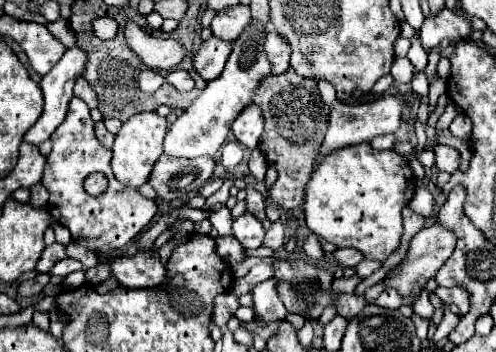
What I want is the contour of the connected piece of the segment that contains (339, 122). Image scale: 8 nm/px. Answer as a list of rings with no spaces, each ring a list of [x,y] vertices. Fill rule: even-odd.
[[[317,80],[317,88],[319,88],[319,94],[323,98],[323,102],[331,108],[331,114],[329,114],[329,130],[323,138],[323,144],[319,148],[319,156],[315,160],[315,164],[319,164],[327,154],[339,150],[339,148],[347,148],[347,146],[355,146],[355,144],[363,144],[363,142],[371,142],[375,136],[381,136],[381,134],[393,134],[399,124],[401,124],[401,100],[397,96],[383,96],[383,98],[377,98],[377,100],[371,100],[371,102],[357,102],[357,104],[347,104],[347,102],[341,102],[337,100],[335,96],[335,88],[329,86],[331,82],[327,80]]]

